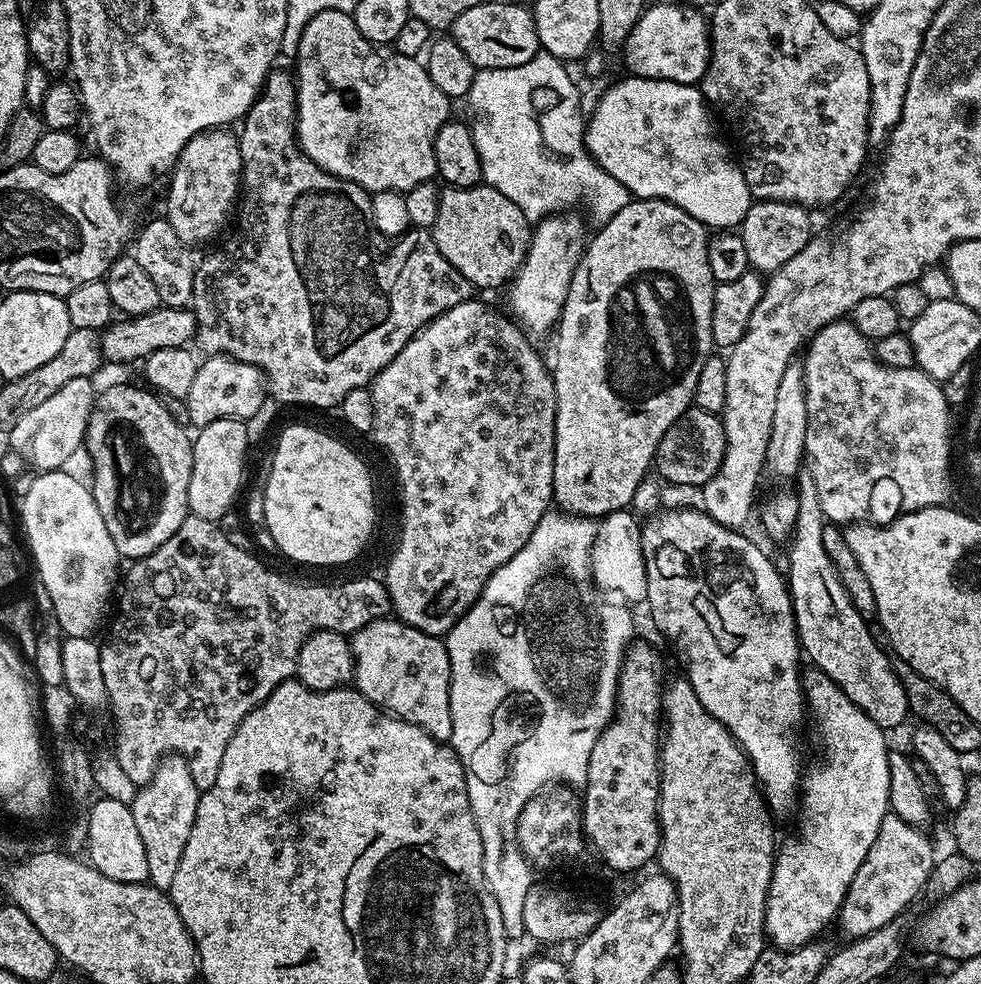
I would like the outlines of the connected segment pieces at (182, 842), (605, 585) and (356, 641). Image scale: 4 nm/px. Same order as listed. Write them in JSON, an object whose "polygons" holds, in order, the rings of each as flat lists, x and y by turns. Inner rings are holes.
{"polygons":[[[169,754,156,765,150,782,143,785,132,799,134,826,138,826,142,846,146,846,148,880,153,888,168,889,174,882,174,874,178,874,178,862,182,862,182,850,186,850,186,838,190,838,190,826,194,826,200,793,187,760]],[[631,511,611,512,609,516,603,517,596,525,596,541,592,547,592,582,597,589,604,592,613,592,613,597,627,602,629,605,647,601,646,590,646,562,642,554,642,527,641,521,631,516]],[[395,618,375,620,362,630,351,633,352,660,356,664,355,687,370,702,385,712,392,713,397,720,405,720,430,734,435,740,448,742,452,739,450,722,450,658,447,643,439,636,431,636]]]}

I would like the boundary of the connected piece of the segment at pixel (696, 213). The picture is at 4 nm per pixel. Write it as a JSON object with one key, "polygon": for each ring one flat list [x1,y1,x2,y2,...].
{"polygon":[[631,74,625,75,625,77,625,80,620,81,618,84,614,85,613,83,611,86,606,87,584,130,584,145,587,146,588,152,596,160,596,165,602,170,606,170,606,174,610,174,610,178,622,182,624,191,632,193,635,199,665,200,670,202,674,206,686,210,686,214,690,214,690,218,698,218,698,222,702,222,704,227,709,230,735,229,746,218,746,210,750,210,754,197,752,197,750,190,746,186,743,167,737,161,736,164,732,161,732,156,728,153,728,148,724,145,723,138,716,133,716,124,712,121,713,113,710,111,708,101,704,99,704,93,695,84,666,82,665,80,642,78]]}

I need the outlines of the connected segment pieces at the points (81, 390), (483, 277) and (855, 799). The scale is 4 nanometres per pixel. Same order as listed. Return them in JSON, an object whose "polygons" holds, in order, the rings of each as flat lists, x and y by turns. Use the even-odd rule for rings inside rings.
{"polygons":[[[74,378,66,382,62,390,50,394,46,402,34,406,34,410,26,410,18,422,14,422,14,430,10,434,11,451,18,453,25,465,36,467,37,473,55,472,63,469,64,464,76,451,81,451,88,434,88,423,92,408,96,405,98,388,92,385,89,378]],[[481,182,472,188,445,187,438,202,438,218,430,231,442,258,480,289,511,281,526,258,534,228,506,194]],[[805,671,804,698,807,711,816,719,816,728,820,731,820,740,824,743,824,761,817,768,807,769,802,780,802,791,798,796,798,813,800,812,800,840,779,849,774,861,772,881,766,898,766,918,764,930,767,939,777,948,785,950,800,948,811,944,821,935,820,931,840,915,840,907,848,893,858,866,866,858,882,818,890,815,890,762,888,754,890,745,885,729,879,728,857,704,846,695,837,684,824,672]]]}

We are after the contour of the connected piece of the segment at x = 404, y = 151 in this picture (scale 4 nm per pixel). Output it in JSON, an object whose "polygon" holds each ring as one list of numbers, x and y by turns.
{"polygon":[[322,10,322,14,314,14,310,22,302,30,300,45,294,57,294,79,296,82,296,98,298,101,298,115,296,117,296,139,300,145,300,151,308,156,322,170,334,174,339,180,354,182,369,192,408,192,414,186,427,184,436,176,436,159,434,158,434,140,438,138,438,132,453,115,453,101,434,82,430,82,430,74,427,67,417,57,398,54,395,47,375,44,362,34,358,34,358,26,354,22,352,13,342,10]]}

